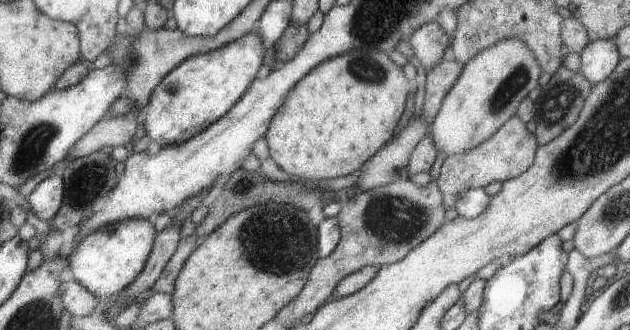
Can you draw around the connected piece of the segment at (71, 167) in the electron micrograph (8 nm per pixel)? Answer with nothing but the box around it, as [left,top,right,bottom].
[49,150,117,231]

